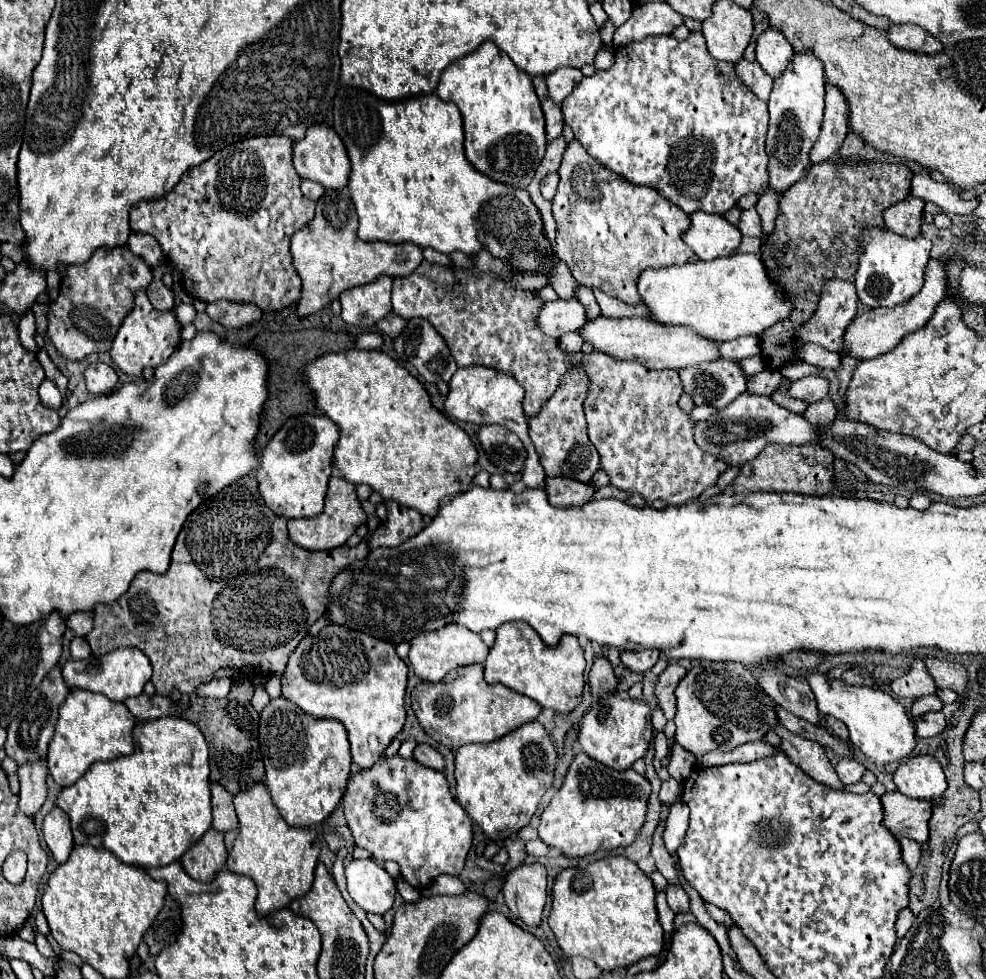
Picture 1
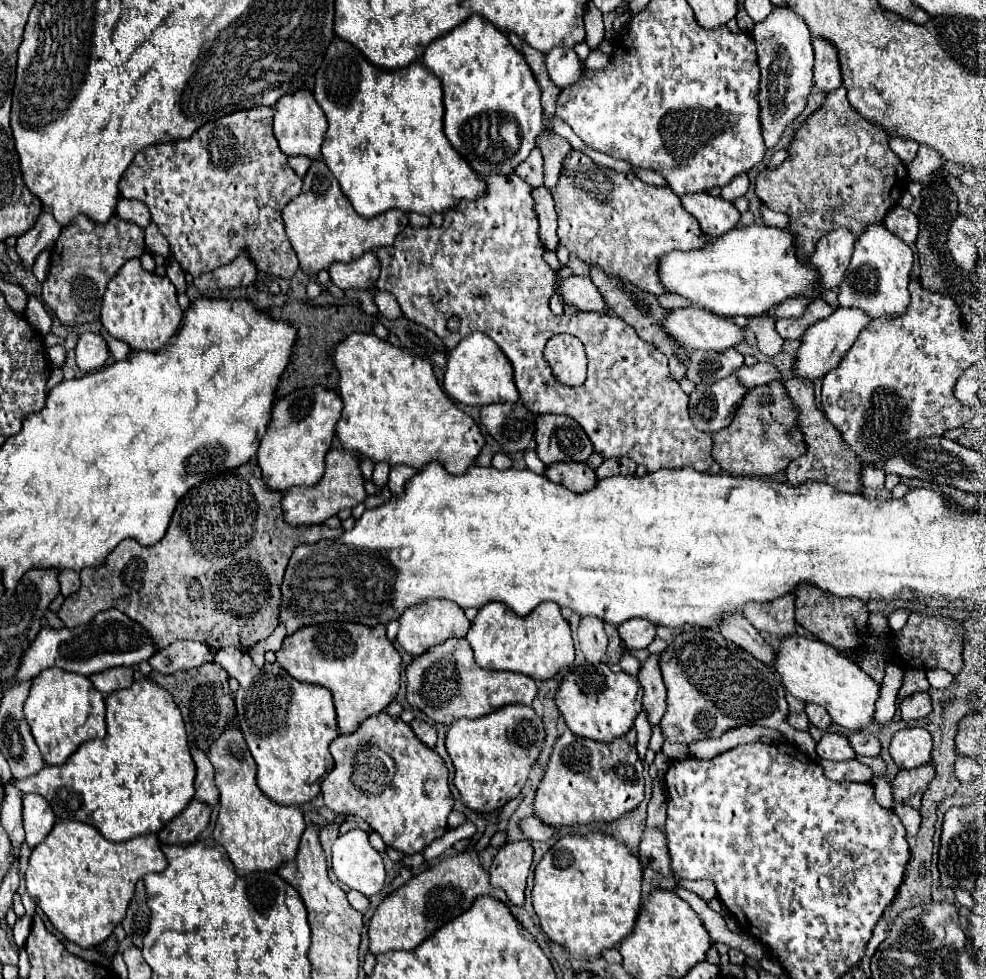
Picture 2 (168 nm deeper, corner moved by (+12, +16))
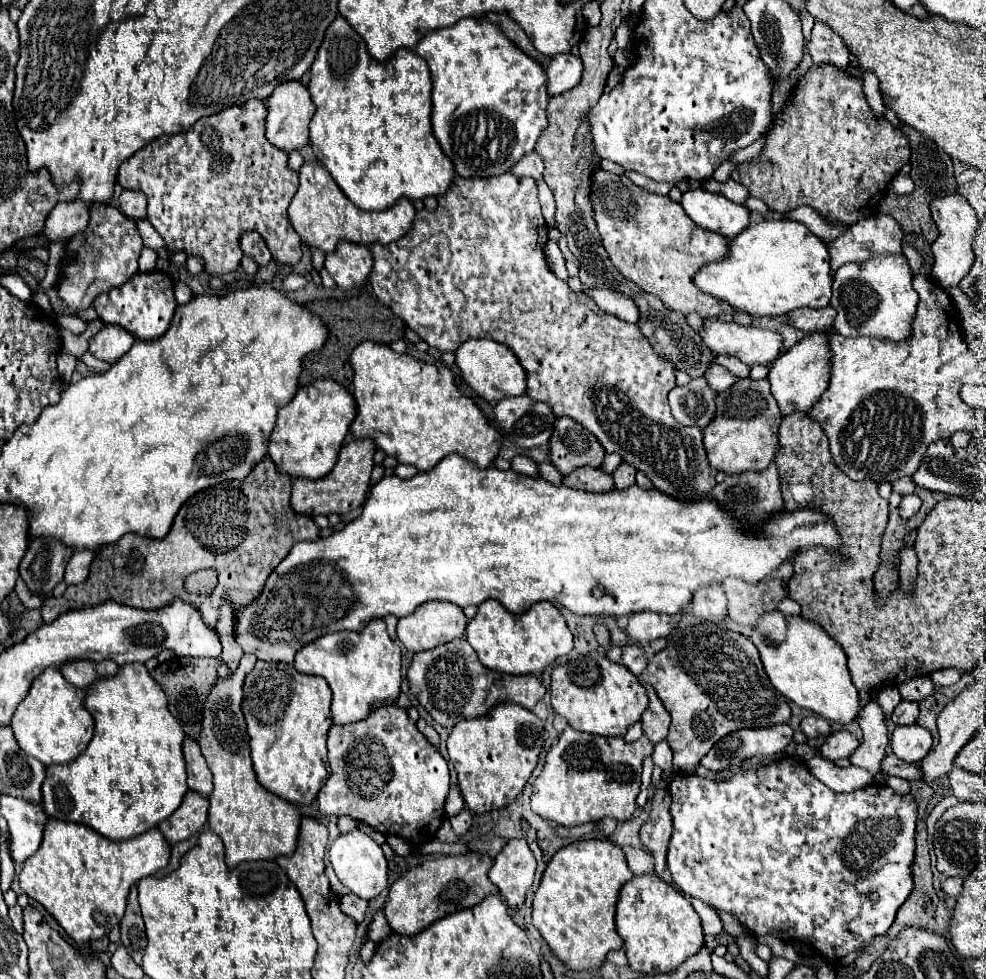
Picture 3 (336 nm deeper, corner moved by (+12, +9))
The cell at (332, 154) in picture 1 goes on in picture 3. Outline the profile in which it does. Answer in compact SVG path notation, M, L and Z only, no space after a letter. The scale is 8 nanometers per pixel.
M286 81L280 83L272 95L266 99L266 139L284 149L284 151L294 151L300 149L308 143L308 123L314 115L314 103L310 99L310 93L306 87L302 87L298 81Z

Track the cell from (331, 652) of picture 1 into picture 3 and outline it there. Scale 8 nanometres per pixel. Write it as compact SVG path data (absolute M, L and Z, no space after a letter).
M384 619L370 621L360 633L338 631L308 643L298 651L294 667L300 673L320 675L328 681L334 695L332 721L338 725L360 721L374 707L396 703L400 695L400 683L402 683L400 647L388 637Z

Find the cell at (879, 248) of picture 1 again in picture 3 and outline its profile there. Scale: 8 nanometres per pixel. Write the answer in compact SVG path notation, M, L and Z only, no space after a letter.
M878 255L866 263L846 263L834 273L830 305L838 311L834 331L844 337L874 337L904 341L912 333L918 293L912 287L912 271L904 255Z

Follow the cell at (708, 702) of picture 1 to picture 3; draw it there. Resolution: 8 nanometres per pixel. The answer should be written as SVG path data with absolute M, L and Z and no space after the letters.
M698 623L686 629L676 629L668 639L668 647L658 651L648 661L648 667L642 671L640 679L654 687L666 711L672 715L668 745L674 751L674 773L678 775L694 775L700 759L718 739L722 739L730 731L738 731L742 727L768 727L774 723L788 723L790 719L788 701L774 689L770 679L766 679L754 643L742 633L714 623Z

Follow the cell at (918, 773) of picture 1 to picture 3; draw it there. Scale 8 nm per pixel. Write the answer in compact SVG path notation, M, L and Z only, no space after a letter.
M898 725L892 733L890 745L898 759L906 763L918 763L928 755L932 747L932 735L922 725Z

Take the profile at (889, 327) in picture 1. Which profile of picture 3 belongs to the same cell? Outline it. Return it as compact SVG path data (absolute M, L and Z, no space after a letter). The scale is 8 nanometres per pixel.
M810 333L770 365L768 381L782 417L794 411L808 411L818 401L822 391L826 391L830 381L830 351L826 347L826 339L830 339L830 333Z

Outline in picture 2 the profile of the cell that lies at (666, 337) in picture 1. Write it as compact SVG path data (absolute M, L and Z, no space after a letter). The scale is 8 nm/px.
M698 306L670 310L662 320L662 328L678 346L686 350L716 350L742 342L742 330L728 318L714 316Z

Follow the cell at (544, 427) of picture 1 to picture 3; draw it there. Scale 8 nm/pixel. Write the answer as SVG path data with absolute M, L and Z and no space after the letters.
M560 417L556 421L554 435L550 439L550 459L562 475L584 465L600 467L604 455L606 451L584 425L570 417Z

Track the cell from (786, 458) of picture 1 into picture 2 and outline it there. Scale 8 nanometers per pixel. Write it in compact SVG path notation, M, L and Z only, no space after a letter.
M782 382L750 388L750 396L738 408L734 424L714 434L712 456L726 474L734 476L776 476L788 468L788 464L806 454L806 442L798 424L796 404L788 396Z

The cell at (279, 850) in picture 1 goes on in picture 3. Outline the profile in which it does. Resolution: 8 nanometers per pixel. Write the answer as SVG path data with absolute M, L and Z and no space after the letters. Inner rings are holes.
M242 655L240 665L230 677L218 677L214 687L202 705L202 731L198 745L214 775L214 789L208 797L208 825L224 841L226 865L236 867L240 861L274 859L278 855L290 855L296 847L300 813L290 801L266 791L252 769L246 721L242 715L242 685L246 673L254 667L254 655ZM226 799L242 799L242 805L228 805Z

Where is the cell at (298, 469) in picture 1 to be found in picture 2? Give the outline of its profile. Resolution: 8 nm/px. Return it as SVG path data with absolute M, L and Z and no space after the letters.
M322 386L314 388L300 388L284 398L280 398L272 410L272 418L266 430L266 436L260 442L256 462L262 470L262 480L266 480L266 486L276 492L286 492L292 486L314 486L324 476L324 456L332 444L334 438L334 424L338 422L338 416L342 412L342 400L338 400L338 394L334 390L324 390Z

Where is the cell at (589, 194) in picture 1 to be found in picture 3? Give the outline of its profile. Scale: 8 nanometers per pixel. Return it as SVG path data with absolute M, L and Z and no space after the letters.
M602 169L596 171L590 201L594 205L602 245L606 247L614 267L626 279L634 281L646 293L656 295L668 309L680 311L682 315L700 313L702 319L718 317L722 313L734 315L736 309L732 305L702 293L694 283L694 275L704 265L728 257L726 237L698 227L684 215L680 203L672 201L668 195L648 193L634 185L626 175L620 177Z

